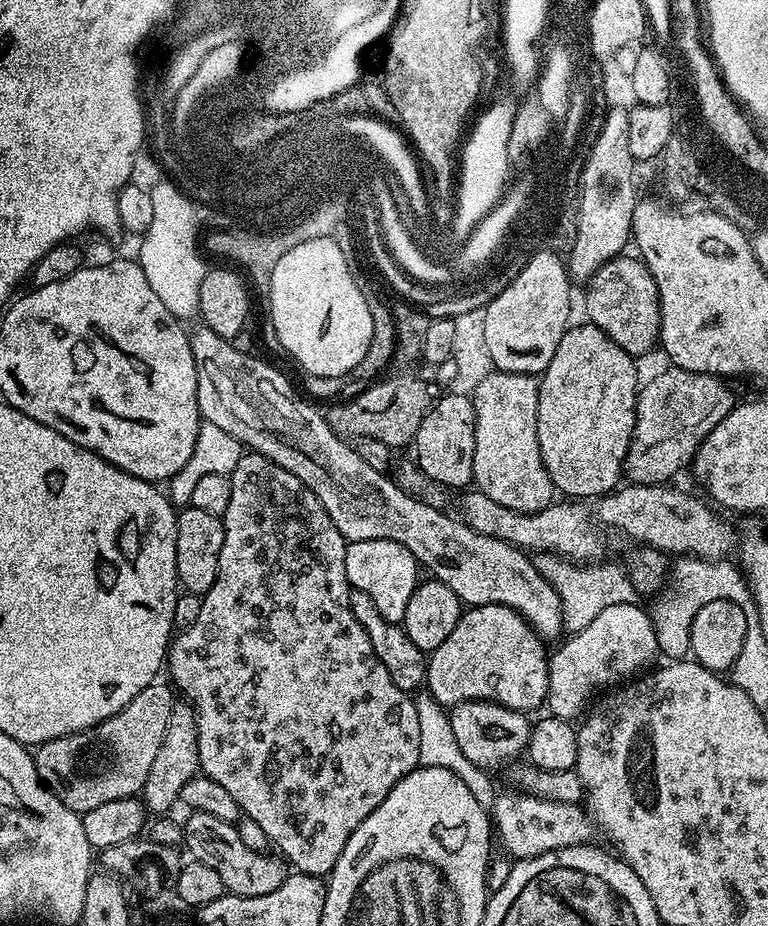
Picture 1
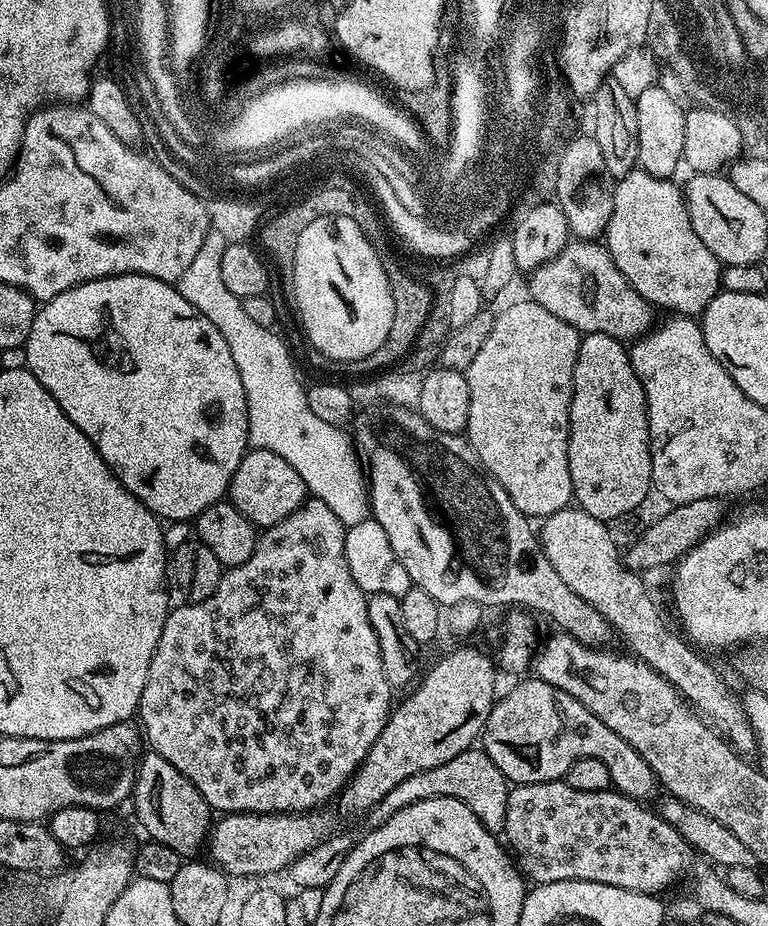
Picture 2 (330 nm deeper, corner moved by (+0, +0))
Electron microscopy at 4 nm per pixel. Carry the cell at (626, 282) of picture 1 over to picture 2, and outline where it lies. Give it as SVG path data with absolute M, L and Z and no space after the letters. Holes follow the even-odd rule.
M585 134L582 138L567 141L564 153L558 162L557 188L554 195L555 203L566 214L569 233L578 240L599 241L608 231L610 214L614 214L614 194L612 193L614 180L607 173L606 162L602 159L602 149L598 147L595 135Z

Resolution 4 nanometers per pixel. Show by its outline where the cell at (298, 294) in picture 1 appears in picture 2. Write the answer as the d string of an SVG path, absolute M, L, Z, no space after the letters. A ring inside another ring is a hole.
M350 218L310 222L298 236L290 273L292 296L300 311L300 324L308 335L307 343L333 362L366 358L390 334L394 298L385 261L380 261L379 255L367 231Z

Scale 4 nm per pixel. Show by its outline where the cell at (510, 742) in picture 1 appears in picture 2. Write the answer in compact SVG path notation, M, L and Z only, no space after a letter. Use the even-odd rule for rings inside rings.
M529 678L503 696L504 693L493 703L486 718L482 749L508 782L517 785L564 780L578 758L598 758L610 770L612 788L623 796L648 802L658 792L656 775L646 766L646 758L626 738L618 738L602 718L590 714L578 698L570 698L566 690Z

